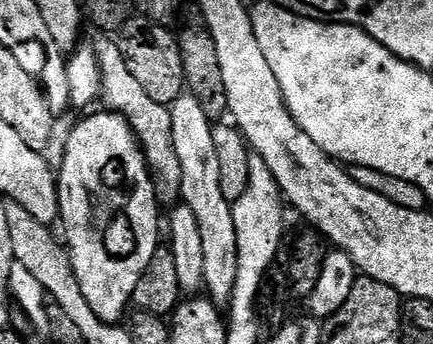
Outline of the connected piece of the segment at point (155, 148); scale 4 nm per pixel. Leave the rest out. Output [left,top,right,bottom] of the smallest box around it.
[96,37,178,184]

